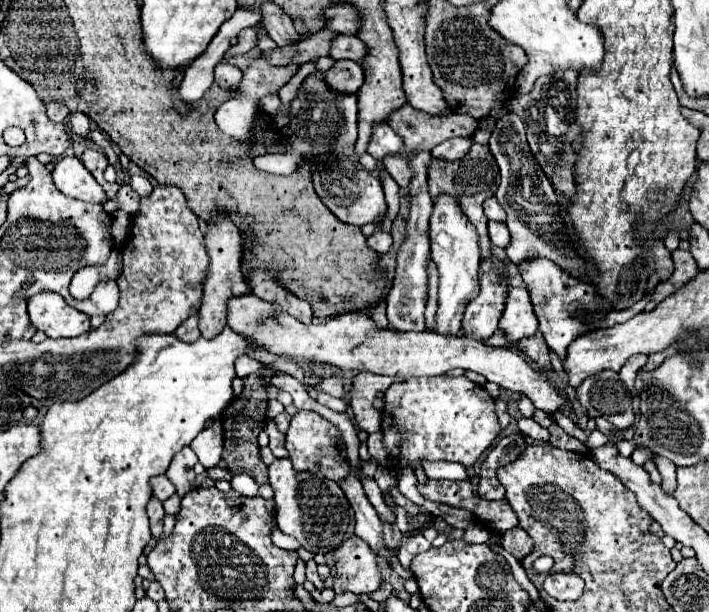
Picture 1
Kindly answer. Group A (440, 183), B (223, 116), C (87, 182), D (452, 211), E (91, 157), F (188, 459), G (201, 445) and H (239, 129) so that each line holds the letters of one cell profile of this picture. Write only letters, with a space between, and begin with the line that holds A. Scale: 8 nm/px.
A
B H
C
D
E
F
G

